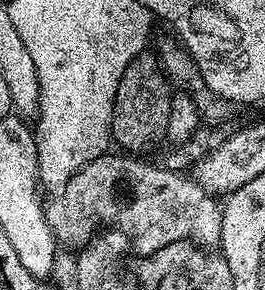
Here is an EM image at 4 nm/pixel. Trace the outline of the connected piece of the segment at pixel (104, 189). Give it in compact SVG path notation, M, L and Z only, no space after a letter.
M108 153L89 161L82 169L71 176L70 181L62 184L60 195L46 200L45 210L51 232L55 234L56 244L67 249L82 249L95 238L104 225L118 229L128 244L146 257L165 249L165 245L190 241L197 247L215 249L219 247L223 213L216 196L207 192L190 174L171 171L158 162L146 163L146 158L131 153Z

